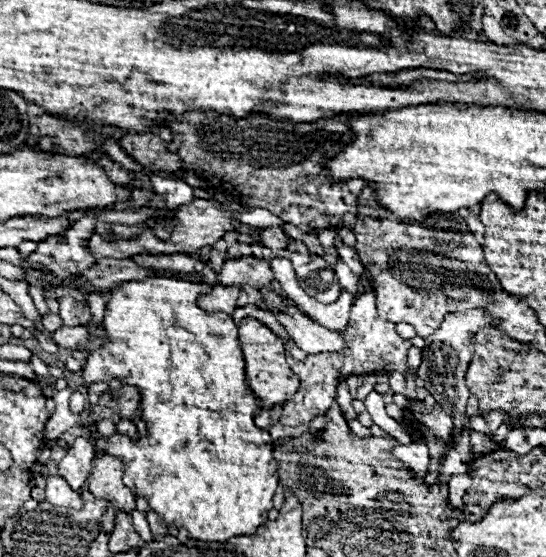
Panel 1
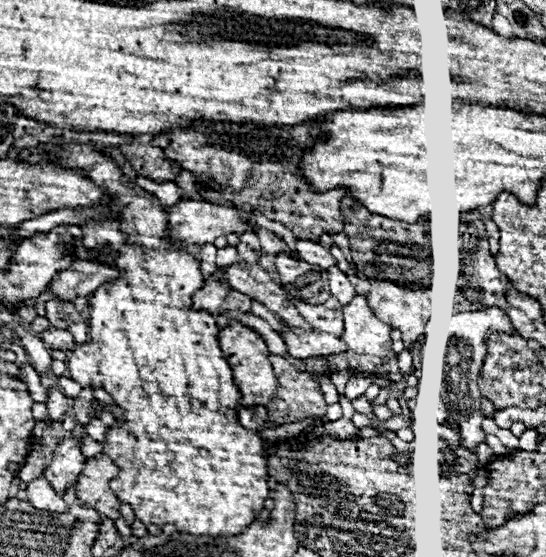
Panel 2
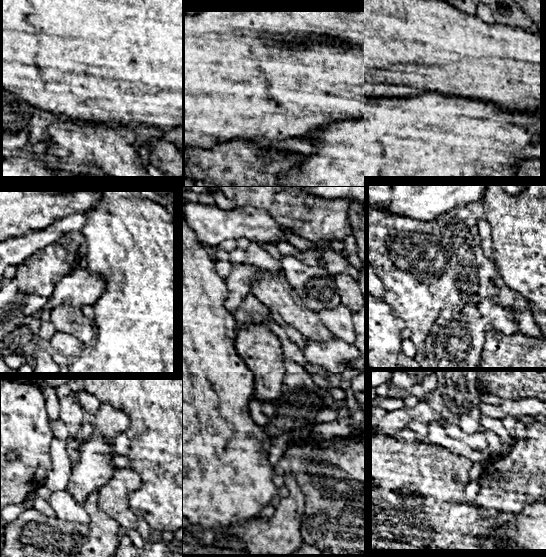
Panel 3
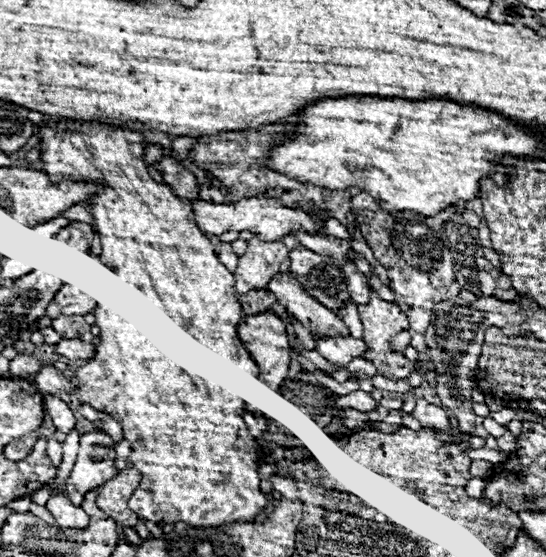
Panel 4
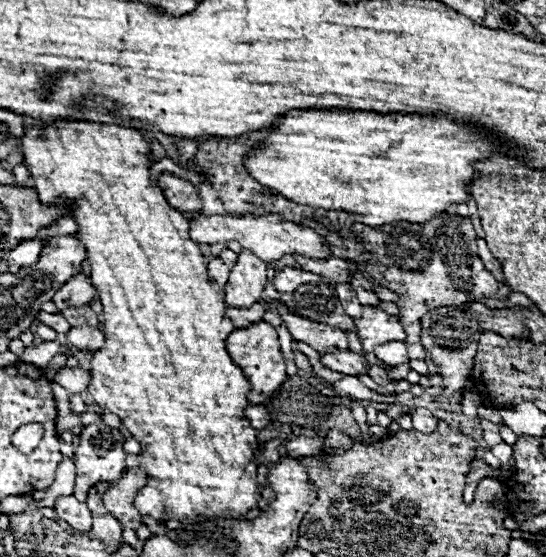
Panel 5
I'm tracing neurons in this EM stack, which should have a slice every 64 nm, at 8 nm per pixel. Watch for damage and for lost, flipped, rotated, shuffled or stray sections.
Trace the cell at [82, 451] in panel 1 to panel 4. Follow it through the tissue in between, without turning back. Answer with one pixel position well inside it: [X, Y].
[95, 466]

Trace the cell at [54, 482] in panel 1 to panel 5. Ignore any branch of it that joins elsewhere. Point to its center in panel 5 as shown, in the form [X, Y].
[79, 517]

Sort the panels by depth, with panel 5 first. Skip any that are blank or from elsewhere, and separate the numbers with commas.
5, 4, 3, 2, 1

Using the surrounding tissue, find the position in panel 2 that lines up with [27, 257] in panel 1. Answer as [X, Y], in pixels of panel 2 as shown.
[9, 257]

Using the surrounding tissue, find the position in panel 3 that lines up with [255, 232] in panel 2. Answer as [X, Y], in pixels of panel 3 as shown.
[265, 233]

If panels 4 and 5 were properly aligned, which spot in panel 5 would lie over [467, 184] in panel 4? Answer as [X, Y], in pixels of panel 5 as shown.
[463, 191]

